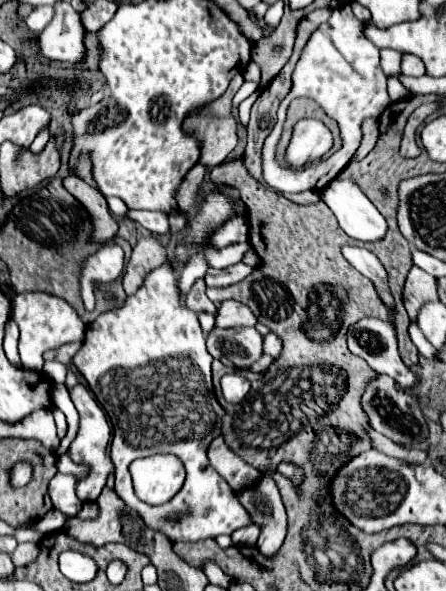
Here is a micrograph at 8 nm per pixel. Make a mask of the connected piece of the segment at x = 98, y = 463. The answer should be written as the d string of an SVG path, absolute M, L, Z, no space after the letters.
M75 385L71 389L71 399L79 411L79 431L69 447L69 455L75 463L89 465L89 474L76 483L76 494L82 501L95 501L101 489L105 487L107 475L113 471L113 463L107 450L112 438L112 427L109 425L108 417L105 417L105 411L99 407L89 389L85 389L83 385Z

